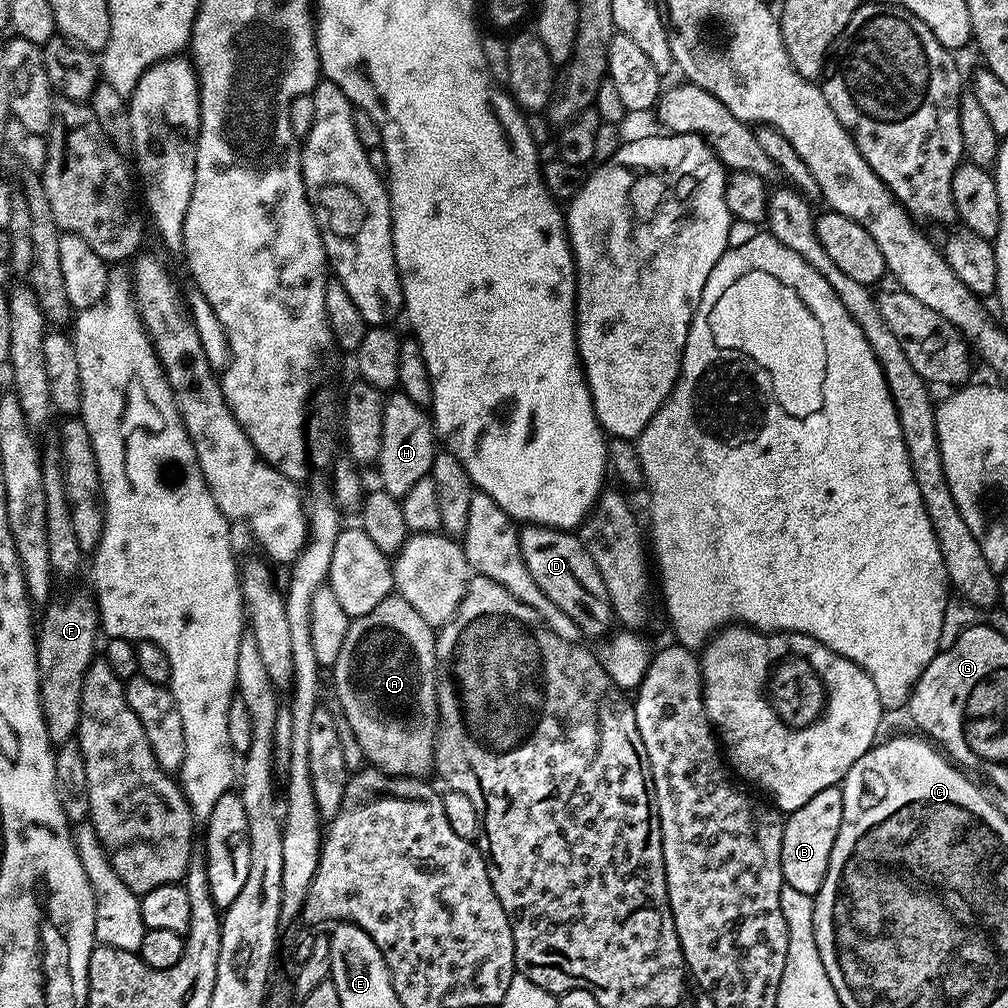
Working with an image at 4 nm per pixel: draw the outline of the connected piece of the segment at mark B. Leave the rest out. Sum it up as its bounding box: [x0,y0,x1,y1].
[782,787,843,898]

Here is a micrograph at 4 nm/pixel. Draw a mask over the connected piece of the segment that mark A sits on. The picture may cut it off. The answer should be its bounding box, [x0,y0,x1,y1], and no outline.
[330,594,440,777]

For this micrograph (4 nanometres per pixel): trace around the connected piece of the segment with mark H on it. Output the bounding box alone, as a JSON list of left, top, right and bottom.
[378,395,438,498]

